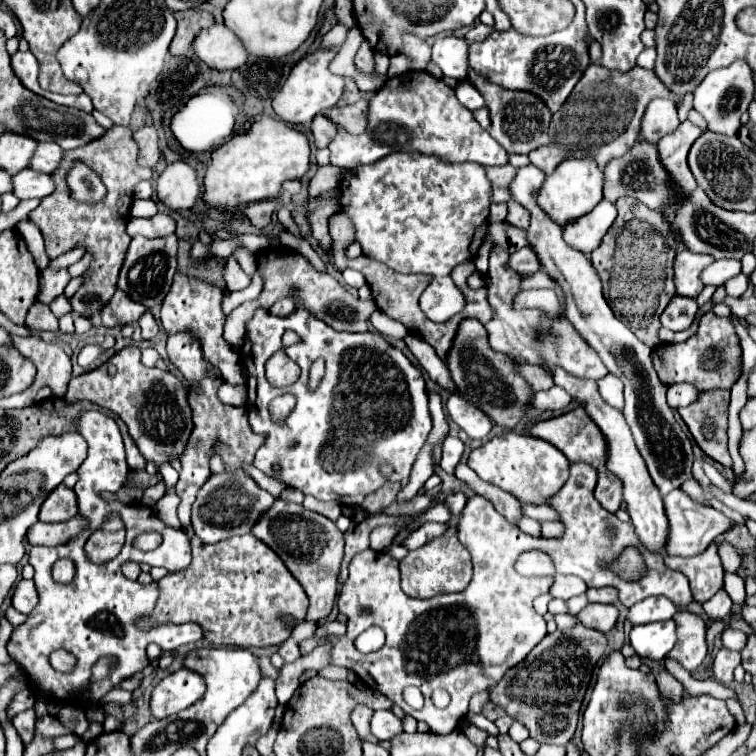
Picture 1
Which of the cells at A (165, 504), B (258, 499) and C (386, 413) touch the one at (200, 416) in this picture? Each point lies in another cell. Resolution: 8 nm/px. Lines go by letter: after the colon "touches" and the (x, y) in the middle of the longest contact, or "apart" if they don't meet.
A: touches (177, 511)
B: touches (194, 502)
C: touches (255, 432)

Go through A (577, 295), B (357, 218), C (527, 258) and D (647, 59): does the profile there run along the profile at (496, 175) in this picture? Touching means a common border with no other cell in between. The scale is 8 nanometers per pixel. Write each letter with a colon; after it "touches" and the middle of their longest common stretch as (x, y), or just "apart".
A: touches (510, 182)
B: touches (489, 184)
C: apart
D: apart

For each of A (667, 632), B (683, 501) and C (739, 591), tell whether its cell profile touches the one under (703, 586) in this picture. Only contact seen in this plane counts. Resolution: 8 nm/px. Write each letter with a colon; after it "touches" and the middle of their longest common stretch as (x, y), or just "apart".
A: apart
B: touches (690, 556)
C: touches (723, 580)

